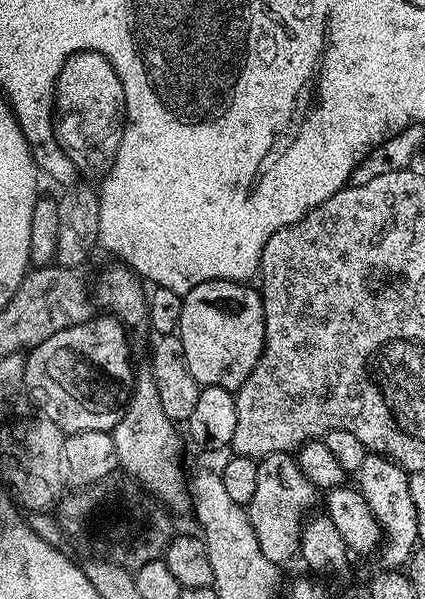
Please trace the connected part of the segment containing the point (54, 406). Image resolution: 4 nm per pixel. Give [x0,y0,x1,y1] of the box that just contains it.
[26,315,135,435]

